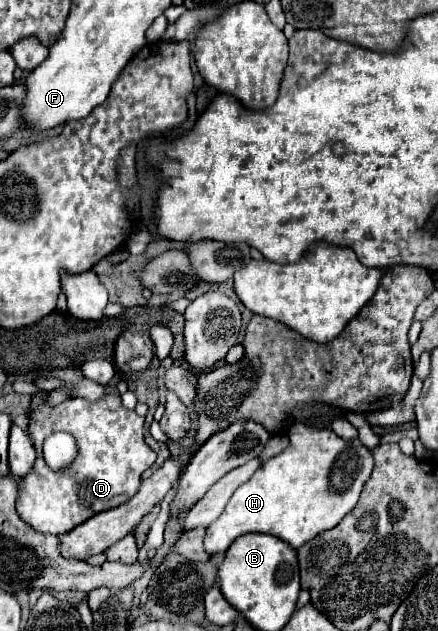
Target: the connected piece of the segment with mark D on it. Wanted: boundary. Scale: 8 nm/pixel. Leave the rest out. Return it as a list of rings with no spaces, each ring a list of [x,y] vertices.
[[[117,393],[103,395],[95,403],[73,397],[55,407],[47,407],[45,403],[37,405],[35,397],[33,407],[29,435],[35,449],[41,449],[45,435],[51,435],[55,429],[69,431],[79,445],[77,459],[65,471],[53,473],[39,455],[31,475],[19,481],[21,497],[17,511],[19,517],[35,531],[53,535],[69,533],[89,517],[129,501],[139,491],[141,473],[155,463],[157,453],[143,441],[145,419],[135,411],[125,409]]]

